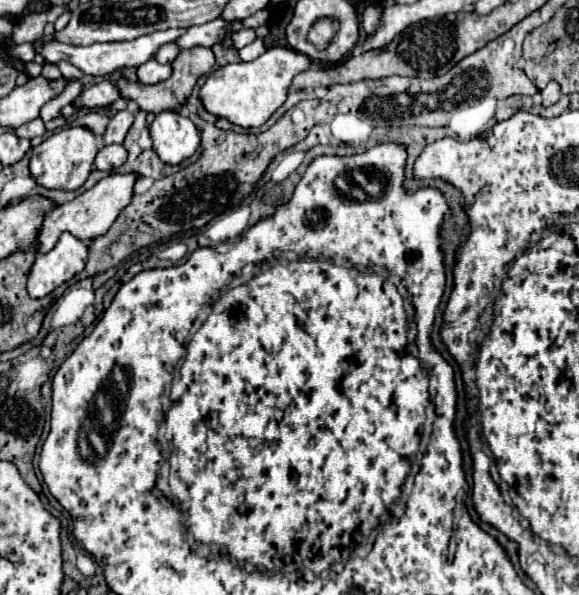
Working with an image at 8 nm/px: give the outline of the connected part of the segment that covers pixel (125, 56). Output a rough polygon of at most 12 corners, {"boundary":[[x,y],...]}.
{"boundary":[[169,28],[133,42],[69,46],[33,40],[47,62],[67,60],[85,74],[141,66],[185,30]]}

